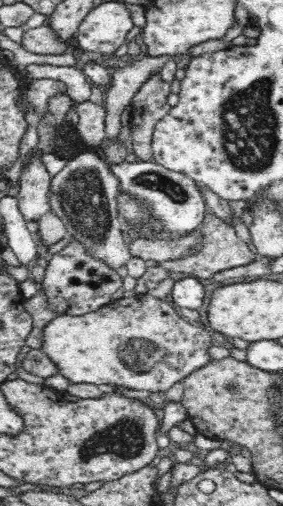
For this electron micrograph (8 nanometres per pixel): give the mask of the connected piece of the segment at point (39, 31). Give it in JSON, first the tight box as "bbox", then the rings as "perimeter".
{"bbox":[19,24,67,55],"perimeter":[[[44,24],[38,28],[27,29],[22,36],[19,45],[28,53],[37,55],[59,55],[65,54],[67,44],[61,42],[54,30]]]}

